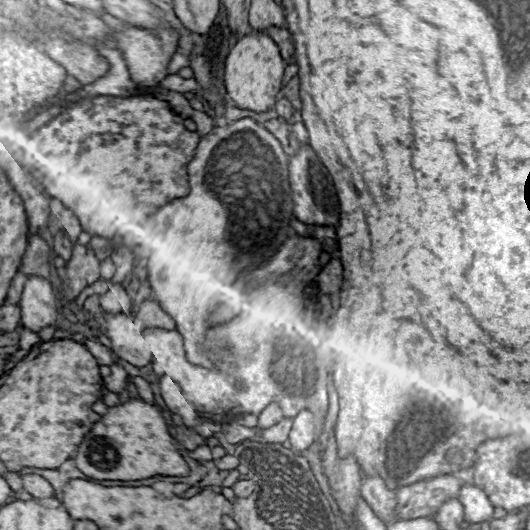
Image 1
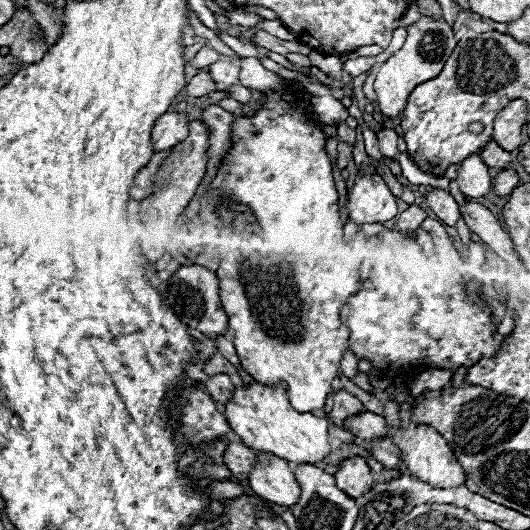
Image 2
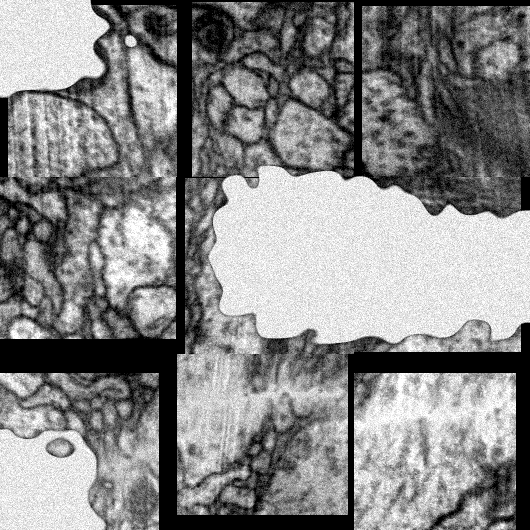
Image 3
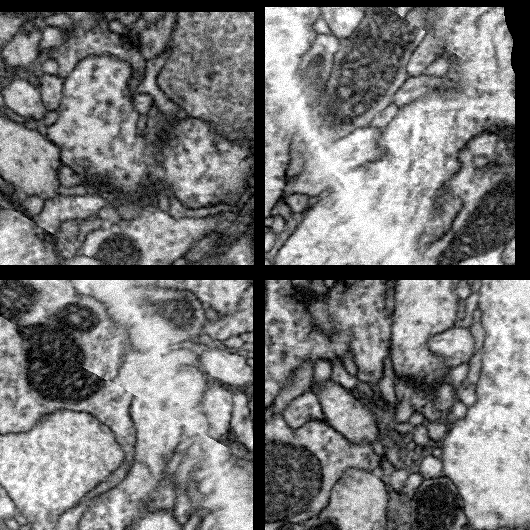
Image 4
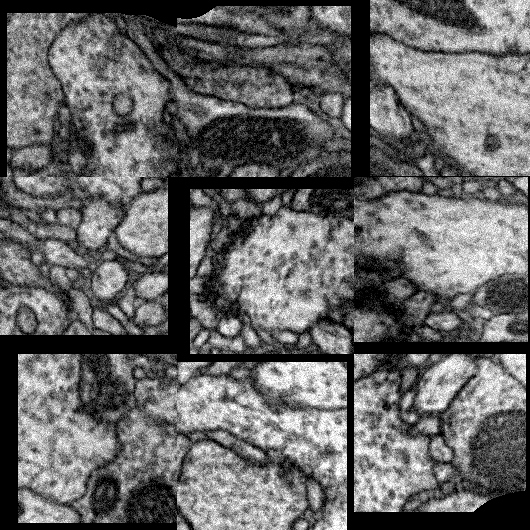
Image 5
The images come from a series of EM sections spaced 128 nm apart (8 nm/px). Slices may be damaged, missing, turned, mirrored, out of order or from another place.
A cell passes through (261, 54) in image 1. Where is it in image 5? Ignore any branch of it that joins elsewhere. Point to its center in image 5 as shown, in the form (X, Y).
(155, 219)

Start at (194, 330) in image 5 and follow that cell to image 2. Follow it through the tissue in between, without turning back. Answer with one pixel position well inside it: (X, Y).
(344, 402)

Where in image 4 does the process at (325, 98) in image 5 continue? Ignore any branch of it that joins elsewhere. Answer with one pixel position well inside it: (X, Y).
(382, 120)

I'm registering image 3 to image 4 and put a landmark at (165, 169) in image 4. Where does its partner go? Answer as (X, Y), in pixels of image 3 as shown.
(470, 176)

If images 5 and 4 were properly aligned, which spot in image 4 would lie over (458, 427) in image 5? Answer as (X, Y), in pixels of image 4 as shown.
(313, 439)

